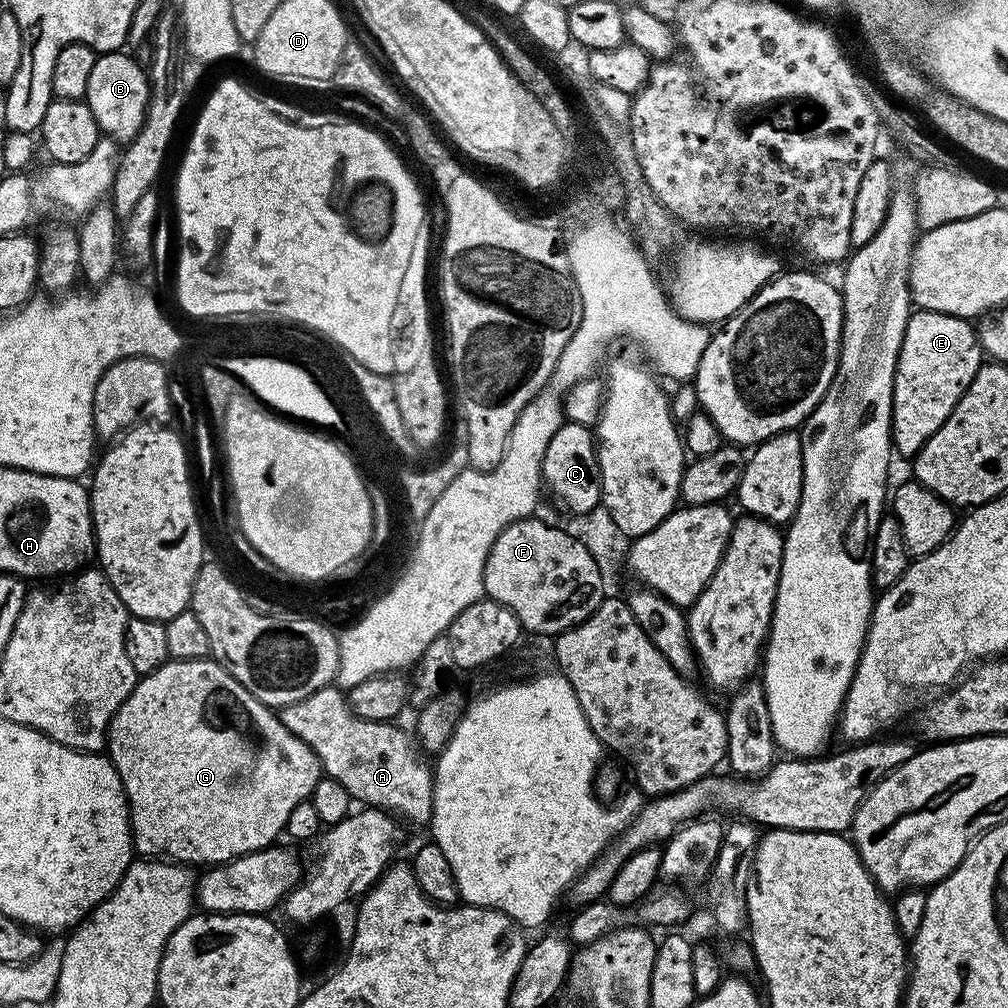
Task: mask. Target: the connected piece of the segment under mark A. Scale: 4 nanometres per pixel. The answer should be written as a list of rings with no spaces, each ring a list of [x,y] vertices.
[[[336,686],[318,690],[310,694],[310,698],[302,698],[302,702],[290,702],[290,706],[279,709],[278,715],[282,726],[286,726],[290,734],[302,738],[302,742],[306,742],[306,746],[310,746],[312,753],[320,759],[323,775],[334,782],[342,782],[353,801],[370,808],[381,808],[404,822],[409,820],[412,824],[427,825],[431,821],[434,768],[424,761],[425,753],[418,747],[411,731],[403,732],[396,722],[379,724],[358,718],[348,704],[347,695]]]

